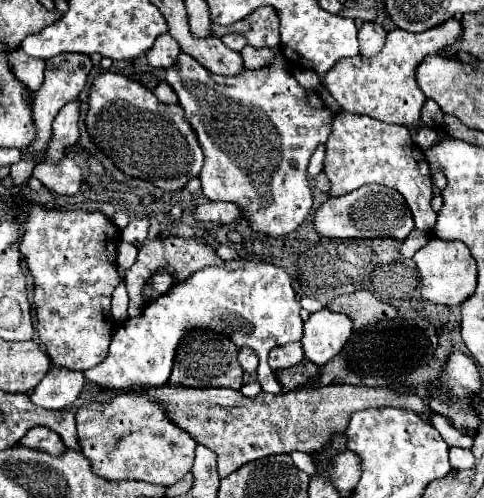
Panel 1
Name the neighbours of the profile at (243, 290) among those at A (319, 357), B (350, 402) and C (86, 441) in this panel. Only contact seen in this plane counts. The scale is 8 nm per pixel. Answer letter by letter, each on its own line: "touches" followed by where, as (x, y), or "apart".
A: touches (302, 331)
B: touches (272, 393)
C: touches (133, 387)

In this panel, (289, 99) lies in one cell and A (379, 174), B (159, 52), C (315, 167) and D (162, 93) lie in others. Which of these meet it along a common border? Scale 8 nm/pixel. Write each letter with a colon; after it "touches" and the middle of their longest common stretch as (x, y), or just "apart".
A: touches (331, 128)
B: touches (175, 61)
C: touches (310, 159)
D: touches (173, 90)

